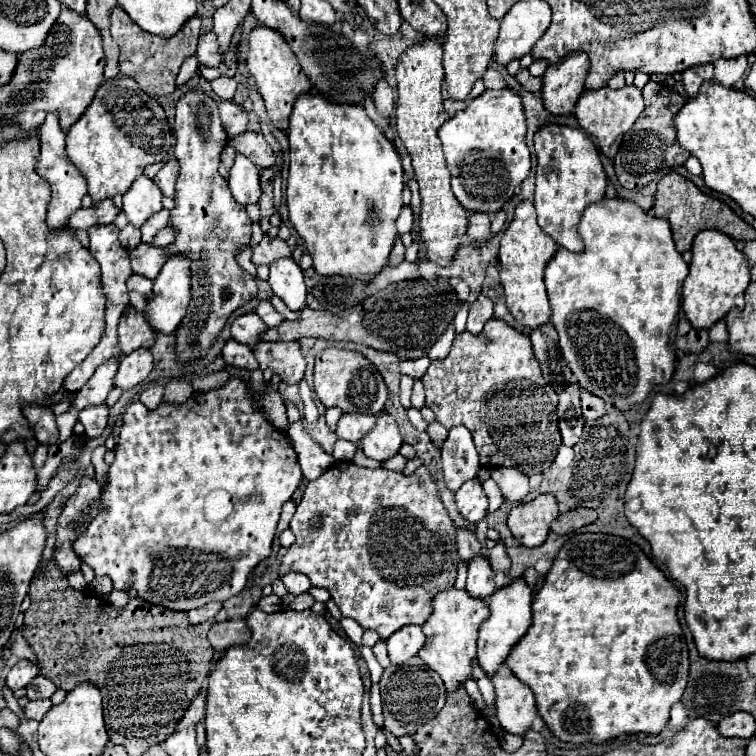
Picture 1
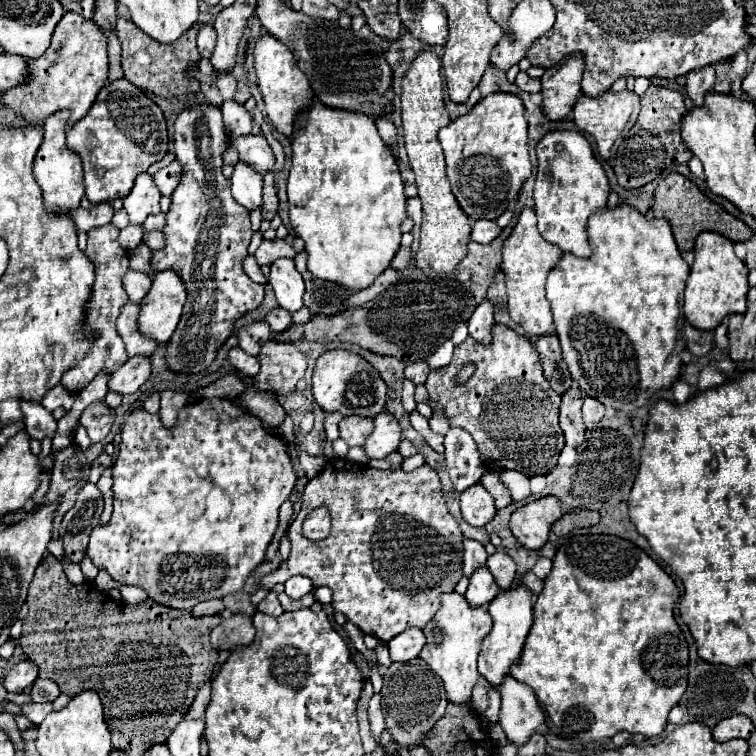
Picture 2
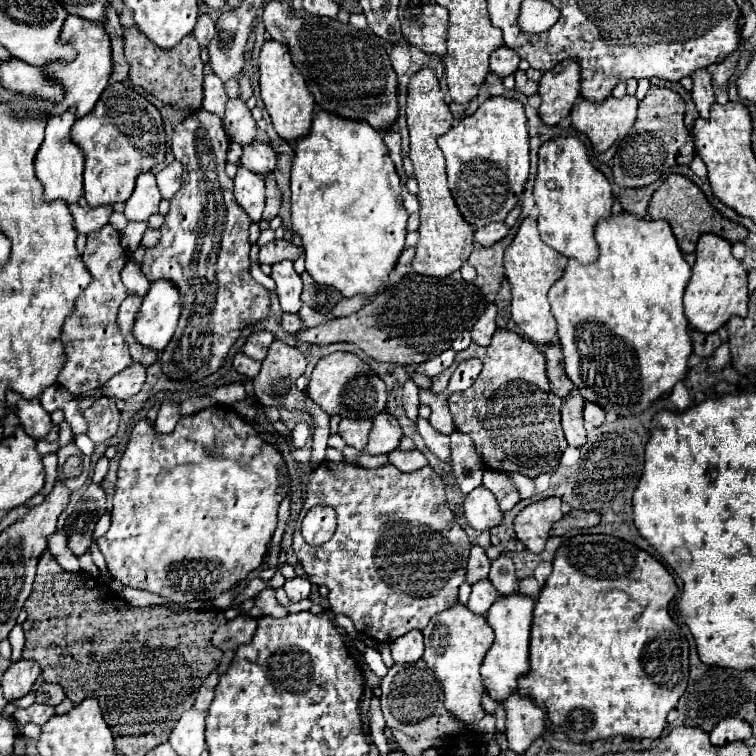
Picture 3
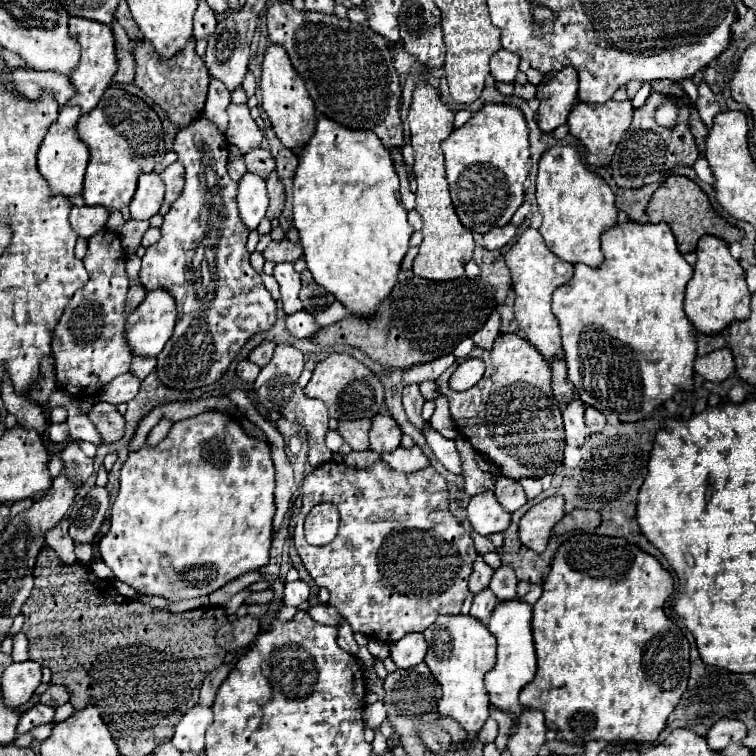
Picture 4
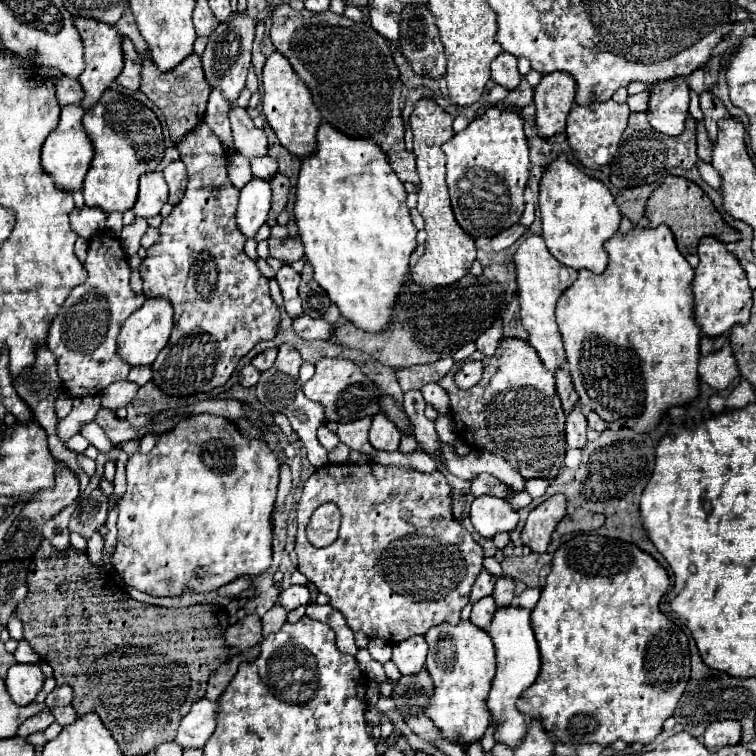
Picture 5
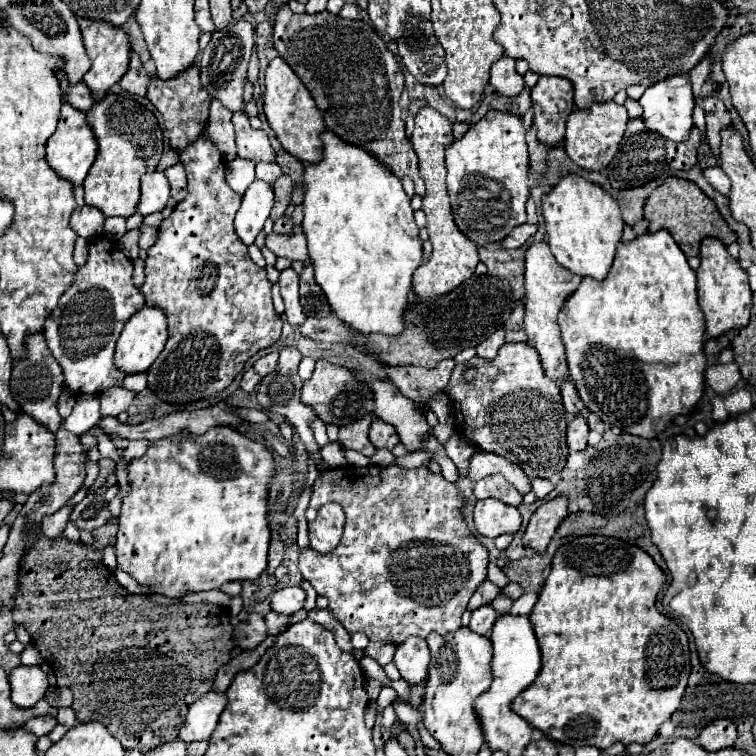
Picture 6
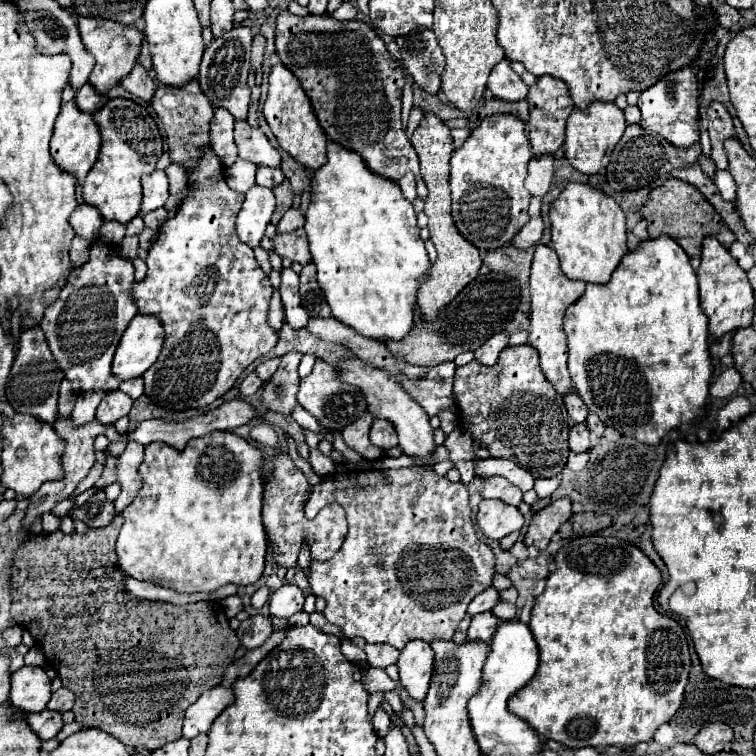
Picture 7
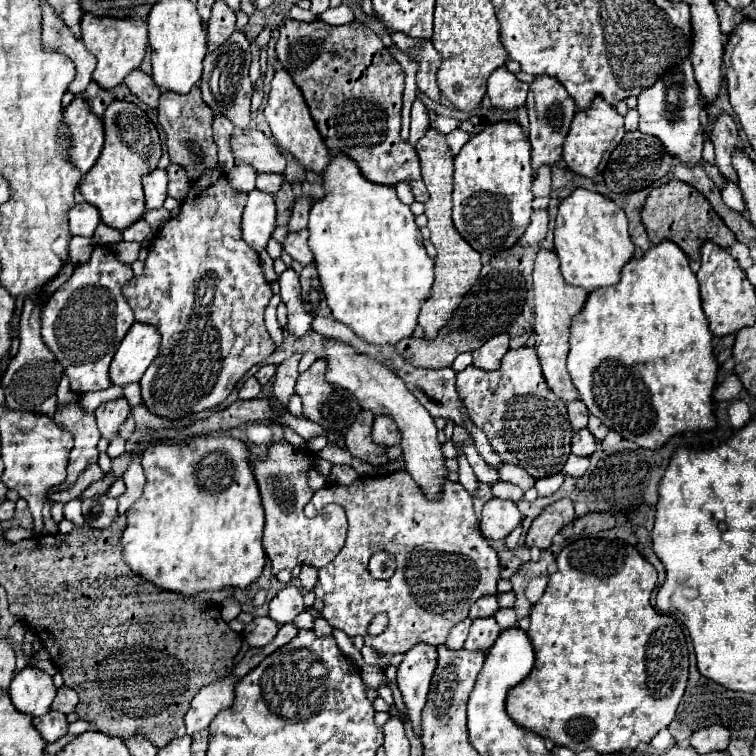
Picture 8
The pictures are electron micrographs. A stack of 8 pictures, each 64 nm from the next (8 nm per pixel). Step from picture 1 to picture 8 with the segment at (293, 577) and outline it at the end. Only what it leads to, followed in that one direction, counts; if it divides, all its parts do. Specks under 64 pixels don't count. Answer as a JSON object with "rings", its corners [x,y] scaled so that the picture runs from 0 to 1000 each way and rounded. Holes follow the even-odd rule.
{"rings":[[[376,775],[360,794],[357,794],[357,817],[368,825],[381,825],[389,820],[392,812],[402,807],[399,786],[392,775]]]}

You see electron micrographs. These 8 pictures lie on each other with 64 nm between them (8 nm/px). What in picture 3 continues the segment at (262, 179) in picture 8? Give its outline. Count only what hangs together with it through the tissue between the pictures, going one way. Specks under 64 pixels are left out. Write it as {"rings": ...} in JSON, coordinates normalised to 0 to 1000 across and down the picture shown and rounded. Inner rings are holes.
{"rings":[[[336,185],[325,193],[320,193],[317,217],[339,230],[354,230],[365,222],[365,204],[354,188]]]}

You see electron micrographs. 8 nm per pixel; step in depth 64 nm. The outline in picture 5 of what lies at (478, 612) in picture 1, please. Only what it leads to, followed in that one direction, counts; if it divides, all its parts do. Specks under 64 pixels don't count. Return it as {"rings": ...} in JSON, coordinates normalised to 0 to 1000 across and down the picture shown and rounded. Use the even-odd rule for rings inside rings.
{"rings":[[[608,820],[608,825],[579,825],[563,836],[563,849],[569,854],[563,884],[574,899],[574,923],[566,931],[563,947],[587,968],[590,979],[619,984],[635,979],[643,960],[648,958],[646,937],[640,931],[648,899],[656,889],[656,865],[651,844],[643,833],[630,831],[622,820]]]}

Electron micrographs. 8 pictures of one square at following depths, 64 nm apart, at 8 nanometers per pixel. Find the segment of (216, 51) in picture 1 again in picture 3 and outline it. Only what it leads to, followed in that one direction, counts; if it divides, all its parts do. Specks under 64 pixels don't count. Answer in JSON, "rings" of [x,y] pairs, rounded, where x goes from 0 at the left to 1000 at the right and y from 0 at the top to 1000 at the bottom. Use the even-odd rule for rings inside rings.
{"rings":[[[272,16],[265,19],[262,29],[259,29],[259,37],[257,37],[257,48],[259,48],[265,63],[275,63],[275,58],[283,50],[283,45],[286,45],[286,34],[283,34],[278,19],[272,19]]]}

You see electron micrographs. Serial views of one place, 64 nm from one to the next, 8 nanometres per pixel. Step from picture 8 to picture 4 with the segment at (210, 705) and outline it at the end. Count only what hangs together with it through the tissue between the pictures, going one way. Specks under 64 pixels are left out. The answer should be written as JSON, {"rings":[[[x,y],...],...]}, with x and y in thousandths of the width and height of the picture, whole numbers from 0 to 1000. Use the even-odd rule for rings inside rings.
{"rings":[[[259,931],[254,939],[249,939],[241,947],[238,958],[233,960],[228,984],[238,995],[267,997],[270,995],[270,968],[272,968],[272,960],[278,955],[280,955],[280,939]]]}

